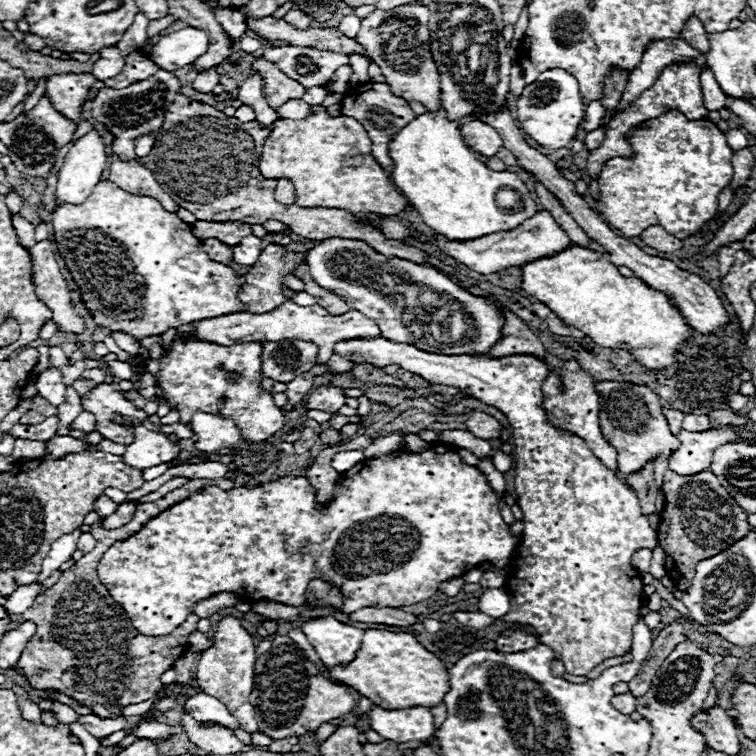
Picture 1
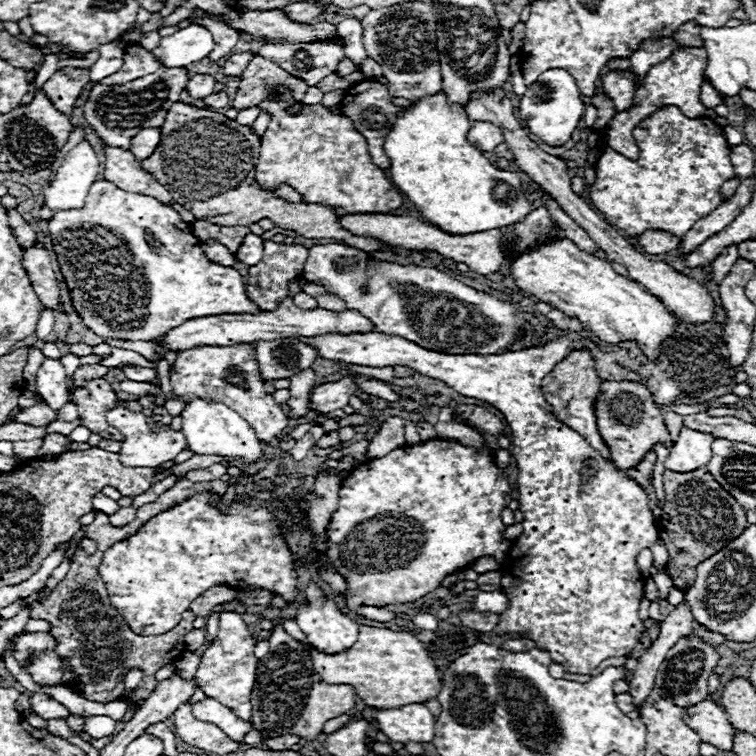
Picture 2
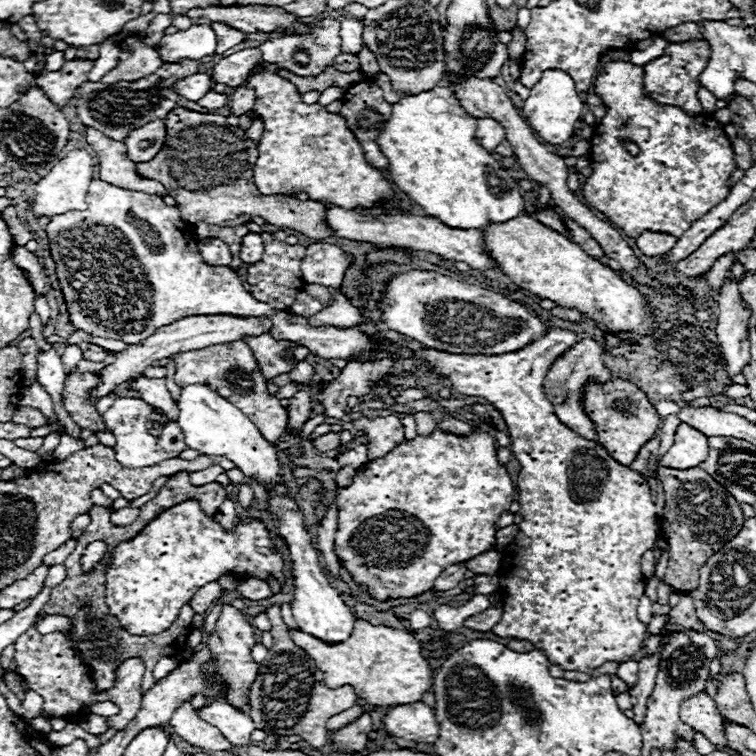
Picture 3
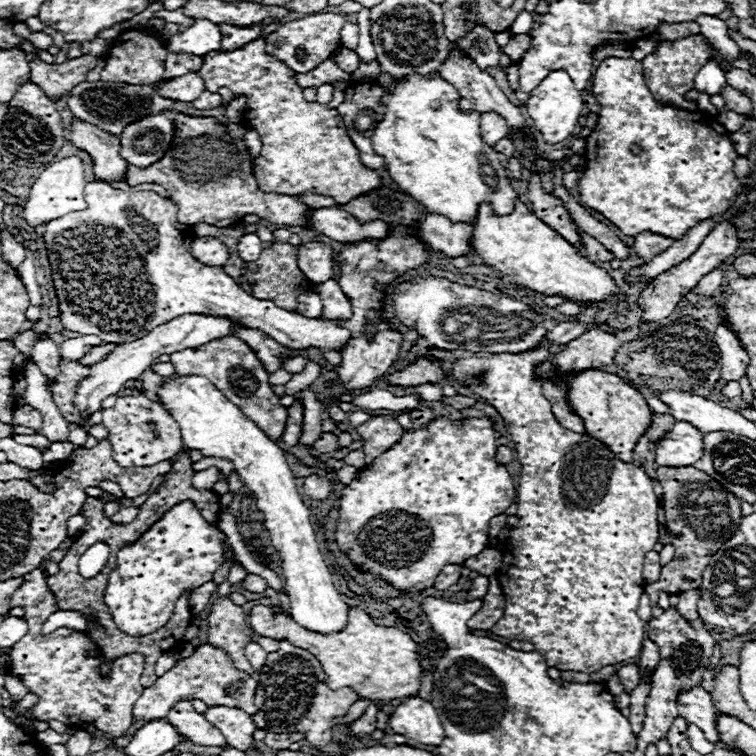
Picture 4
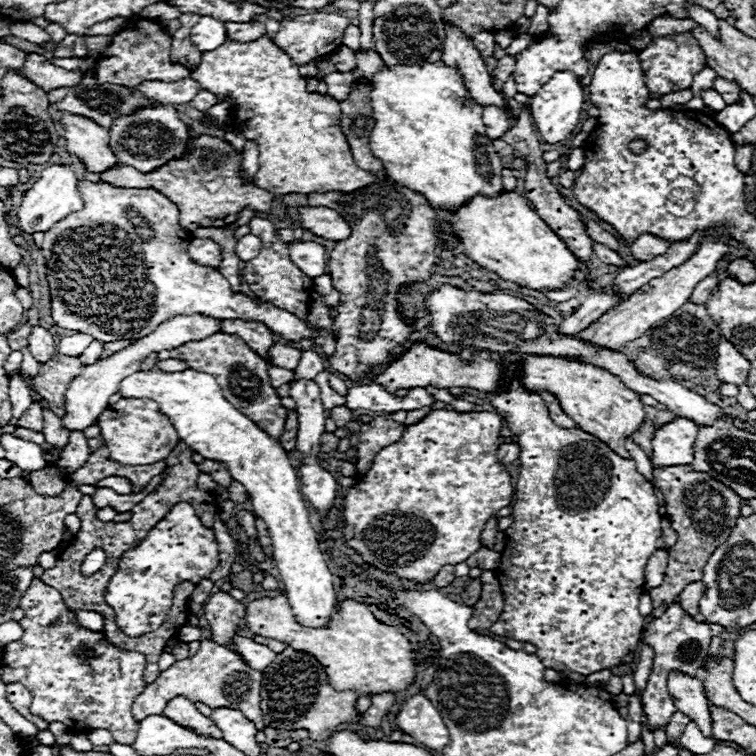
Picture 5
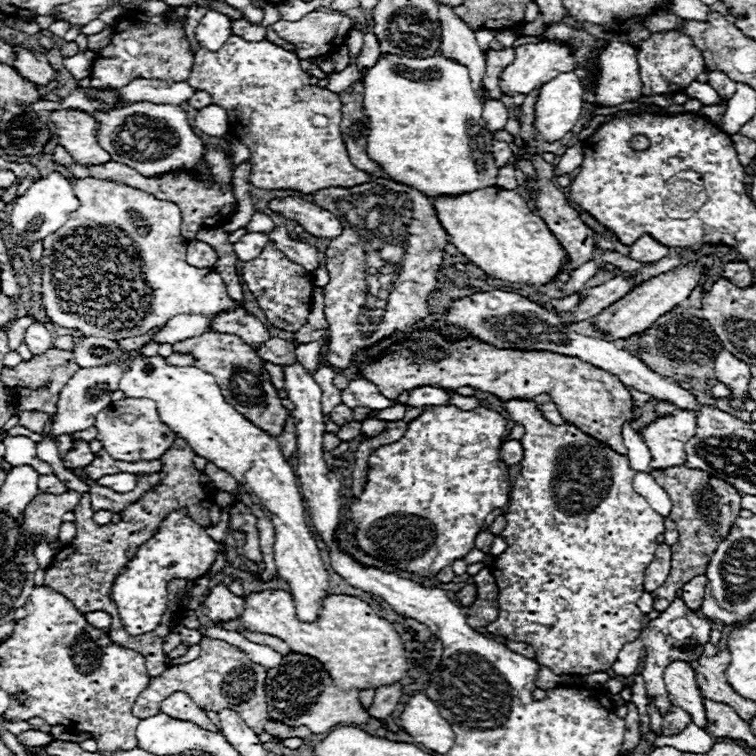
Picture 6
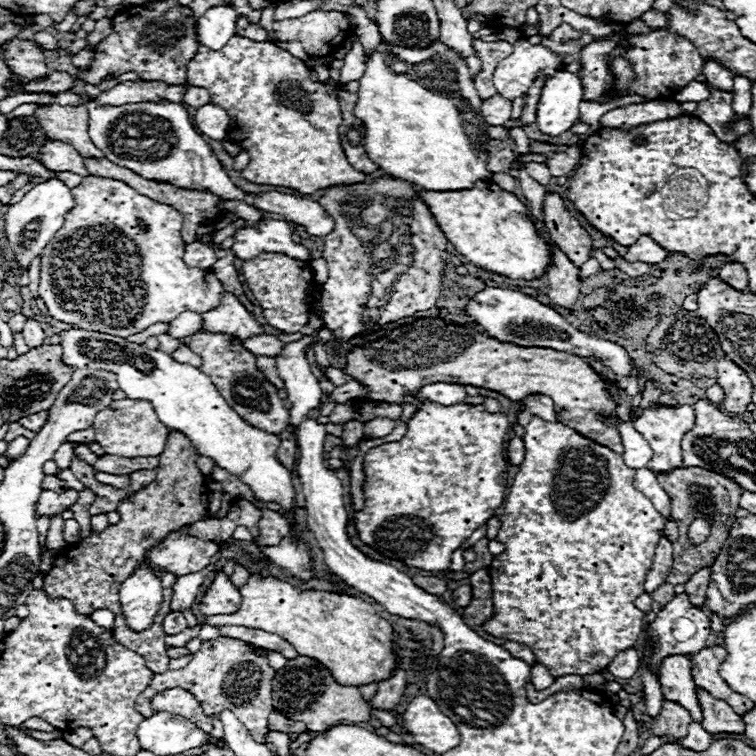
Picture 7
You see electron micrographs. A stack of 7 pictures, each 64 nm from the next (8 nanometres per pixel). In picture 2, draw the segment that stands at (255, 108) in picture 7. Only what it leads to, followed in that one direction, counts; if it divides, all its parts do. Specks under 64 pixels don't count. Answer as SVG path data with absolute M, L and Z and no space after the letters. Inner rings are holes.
M252 52L232 54L232 56L226 60L226 64L224 64L224 72L226 72L226 76L234 76L234 78L242 76L242 72L246 70L246 66L248 66L248 62L250 62L252 58L254 58ZM282 90L282 100L278 102L260 102L262 110L268 110L272 114L272 120L268 124L266 134L262 136L262 148L260 148L260 158L256 164L256 178L260 186L266 190L274 190L278 184L290 184L300 192L302 202L306 204L324 204L332 208L342 208L344 212L350 214L368 214L368 212L394 212L402 206L404 198L396 190L396 186L386 178L384 170L372 164L370 154L368 154L368 142L366 138L354 128L352 120L342 116L342 114L330 114L330 110L322 104L314 106L304 106L300 116L288 116L284 110L288 104L294 104L296 100L288 90Z

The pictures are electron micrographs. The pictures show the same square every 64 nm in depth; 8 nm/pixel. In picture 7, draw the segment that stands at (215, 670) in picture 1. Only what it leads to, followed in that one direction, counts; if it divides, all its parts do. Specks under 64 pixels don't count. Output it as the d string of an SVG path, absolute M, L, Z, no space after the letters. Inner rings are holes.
M220 572L208 592L204 594L200 602L200 612L206 616L216 616L216 614L232 614L238 612L242 604L242 596L238 590L234 590L232 582L224 572Z

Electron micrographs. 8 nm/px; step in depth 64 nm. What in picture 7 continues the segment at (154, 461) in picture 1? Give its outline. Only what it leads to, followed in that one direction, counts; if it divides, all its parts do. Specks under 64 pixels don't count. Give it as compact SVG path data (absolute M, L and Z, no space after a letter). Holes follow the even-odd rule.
M130 398L114 400L108 408L96 414L94 430L96 430L96 442L104 448L104 452L114 456L124 456L124 458L162 454L170 434L170 430L158 420L148 400L130 400Z

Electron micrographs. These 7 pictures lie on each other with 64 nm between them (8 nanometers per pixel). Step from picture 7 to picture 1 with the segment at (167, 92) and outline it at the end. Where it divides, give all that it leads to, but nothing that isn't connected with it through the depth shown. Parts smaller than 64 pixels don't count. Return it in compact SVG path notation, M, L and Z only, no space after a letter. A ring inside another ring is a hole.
M212 66L212 68L202 70L202 72L196 76L196 80L192 82L192 86L194 86L198 92L212 92L212 88L214 88L218 82L220 82L220 76L218 76L218 72L216 72L216 66Z

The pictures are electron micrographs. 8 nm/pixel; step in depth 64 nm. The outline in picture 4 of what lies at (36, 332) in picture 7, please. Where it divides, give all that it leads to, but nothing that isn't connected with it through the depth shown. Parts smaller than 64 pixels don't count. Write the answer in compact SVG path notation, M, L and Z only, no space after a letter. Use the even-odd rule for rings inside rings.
M44 334L42 338L34 344L32 348L32 358L36 362L36 366L40 368L40 372L54 380L60 374L60 350L52 340L46 340Z

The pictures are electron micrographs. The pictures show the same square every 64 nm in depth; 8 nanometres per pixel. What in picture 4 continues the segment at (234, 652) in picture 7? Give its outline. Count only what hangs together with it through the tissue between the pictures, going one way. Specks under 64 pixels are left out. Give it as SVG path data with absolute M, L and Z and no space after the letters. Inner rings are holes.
M202 644L194 650L194 654L190 658L176 662L176 666L172 670L168 670L164 676L160 676L154 686L144 688L142 698L134 706L132 728L124 736L112 738L112 742L108 744L108 750L126 748L128 742L132 740L132 736L136 734L136 730L140 730L146 722L166 720L172 706L180 700L196 700L198 698L198 700L204 700L208 706L240 706L244 712L254 714L256 712L256 706L254 706L256 682L258 682L256 676L248 676L248 674L236 670L232 666L232 660L222 650L218 650L210 644Z

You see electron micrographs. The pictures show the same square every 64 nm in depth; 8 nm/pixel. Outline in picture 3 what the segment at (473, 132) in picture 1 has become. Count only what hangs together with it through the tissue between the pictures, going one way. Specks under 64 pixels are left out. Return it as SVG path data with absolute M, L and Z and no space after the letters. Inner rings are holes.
M480 118L476 122L476 140L490 152L504 140L504 128L492 118Z

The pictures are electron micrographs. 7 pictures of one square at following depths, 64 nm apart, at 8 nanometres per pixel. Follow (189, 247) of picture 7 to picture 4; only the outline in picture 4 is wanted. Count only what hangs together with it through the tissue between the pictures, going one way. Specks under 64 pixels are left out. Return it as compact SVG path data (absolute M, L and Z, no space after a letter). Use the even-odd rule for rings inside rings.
M204 236L192 242L192 256L196 256L206 266L224 266L228 260L228 248L218 238Z

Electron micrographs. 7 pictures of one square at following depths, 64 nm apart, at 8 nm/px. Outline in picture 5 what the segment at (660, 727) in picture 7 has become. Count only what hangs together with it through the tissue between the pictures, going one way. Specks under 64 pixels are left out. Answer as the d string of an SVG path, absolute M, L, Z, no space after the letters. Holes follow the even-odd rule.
M676 712L676 714L670 718L670 722L668 722L668 726L666 726L666 736L668 736L668 740L670 740L672 744L678 742L678 738L684 734L684 728L686 728L688 722L690 722L690 718L684 716L684 714L680 714L680 712Z

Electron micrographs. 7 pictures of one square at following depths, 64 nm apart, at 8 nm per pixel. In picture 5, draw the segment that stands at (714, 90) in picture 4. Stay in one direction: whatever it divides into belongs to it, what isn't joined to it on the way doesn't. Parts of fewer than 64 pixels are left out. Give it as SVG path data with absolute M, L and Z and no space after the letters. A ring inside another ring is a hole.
M706 66L704 70L700 70L700 74L696 74L690 90L694 92L694 96L700 96L702 90L712 90L714 88L714 80L716 78L718 78L718 74L710 66Z

